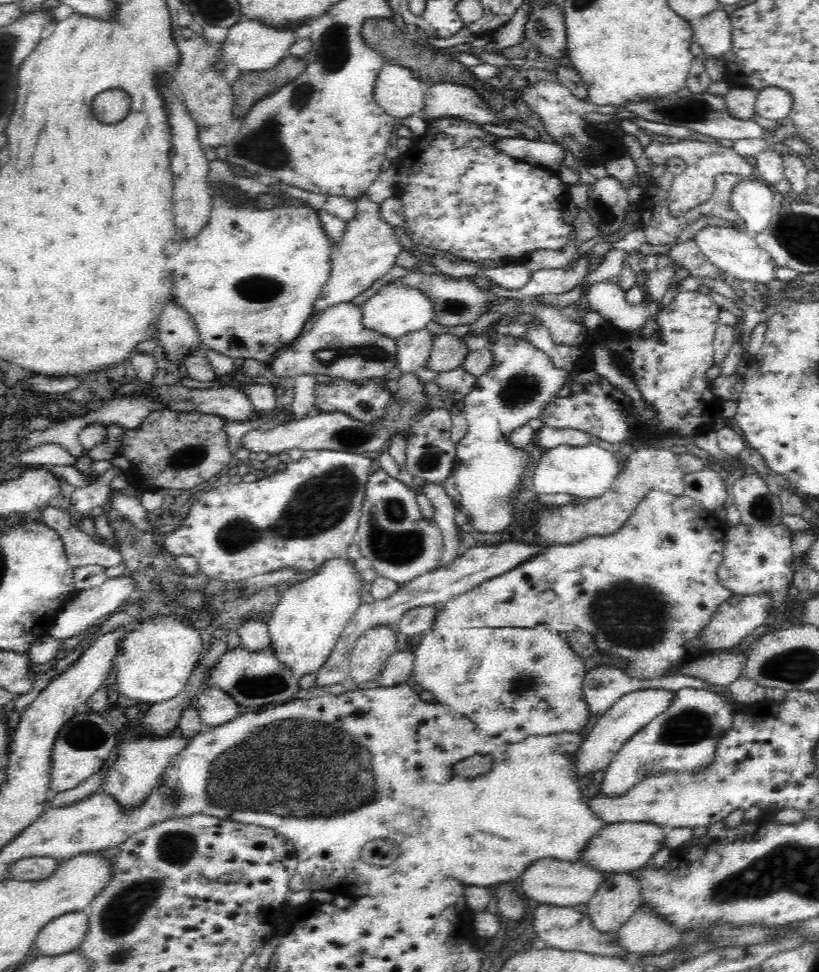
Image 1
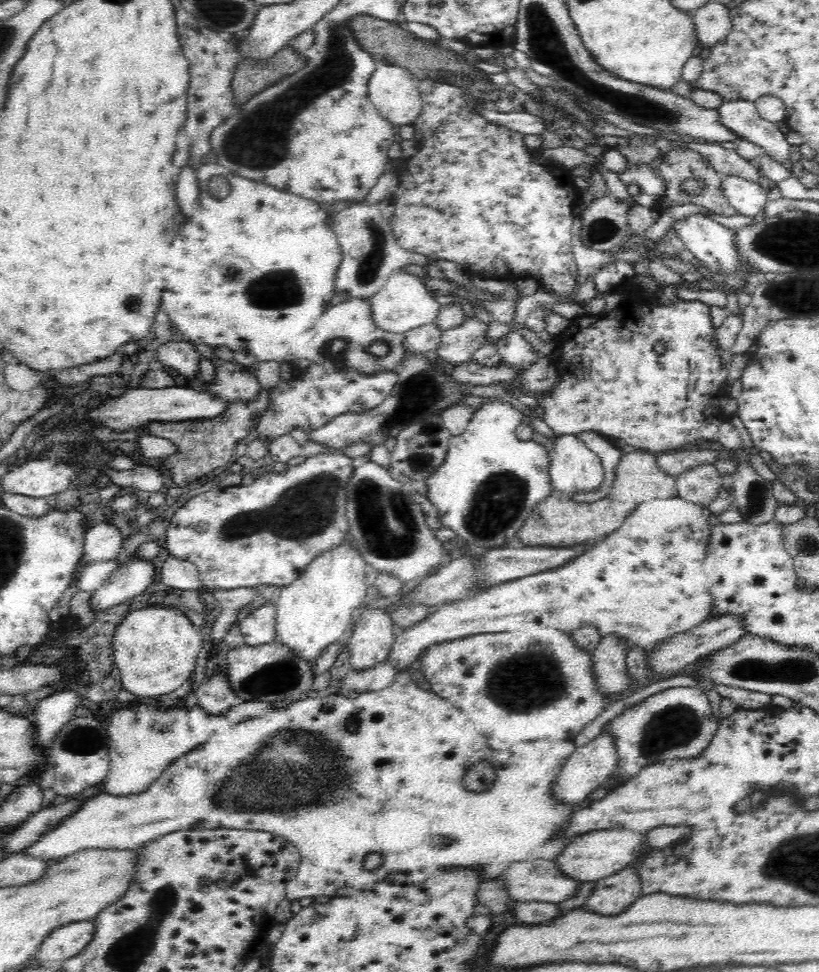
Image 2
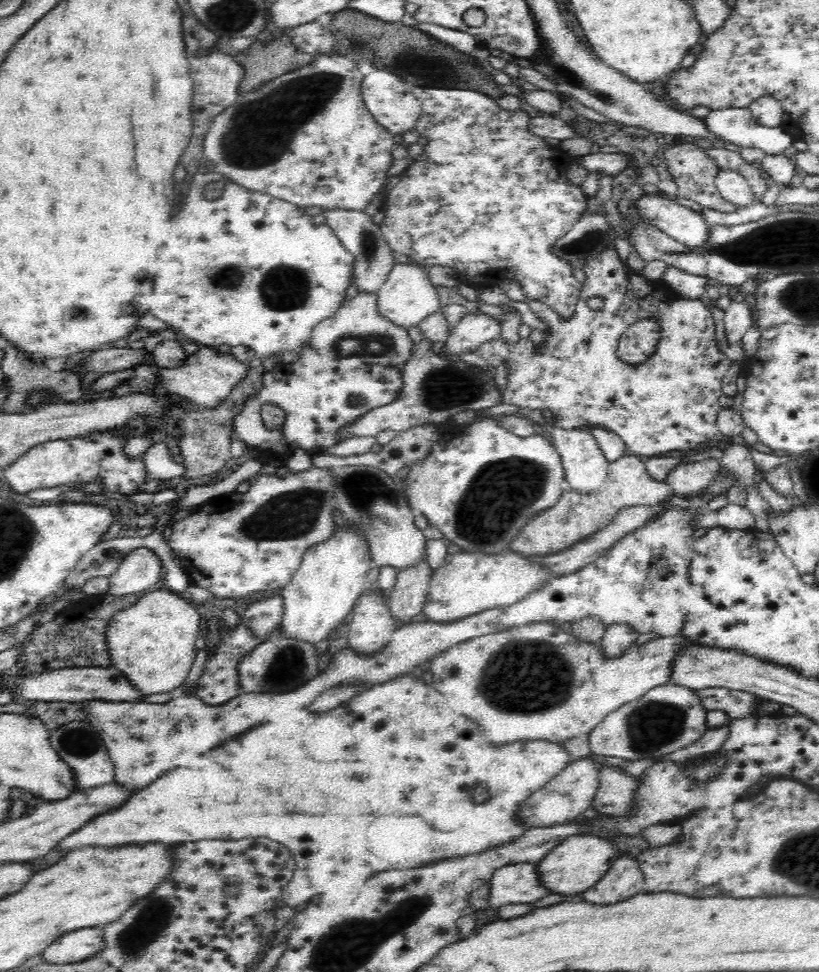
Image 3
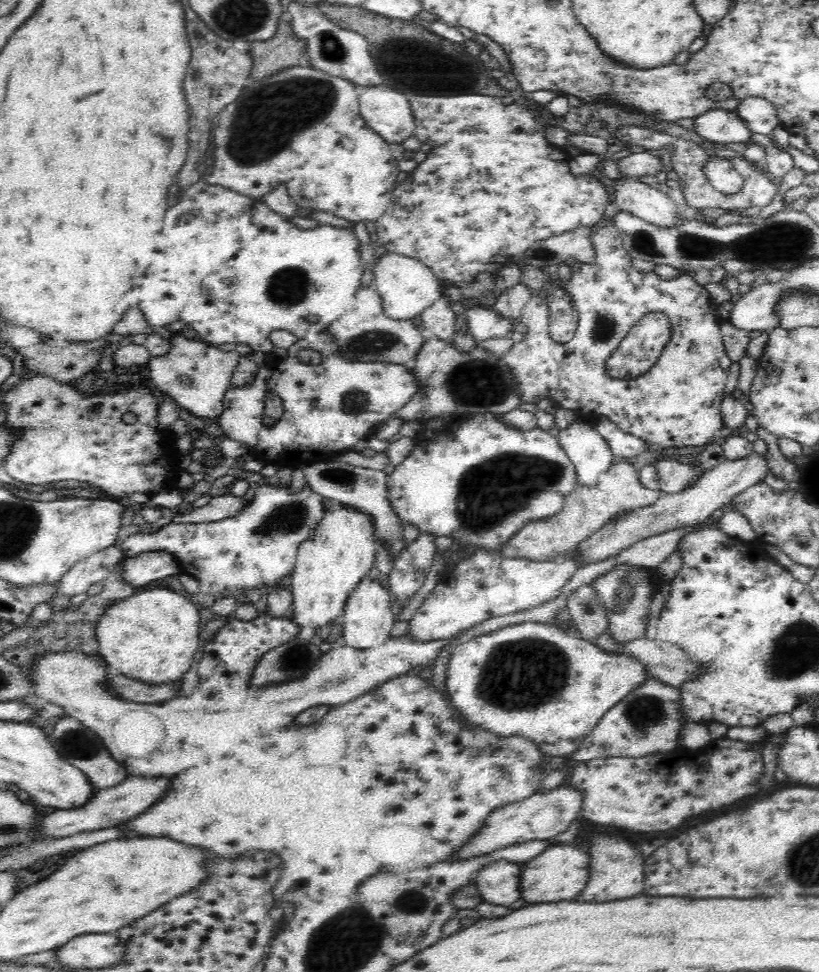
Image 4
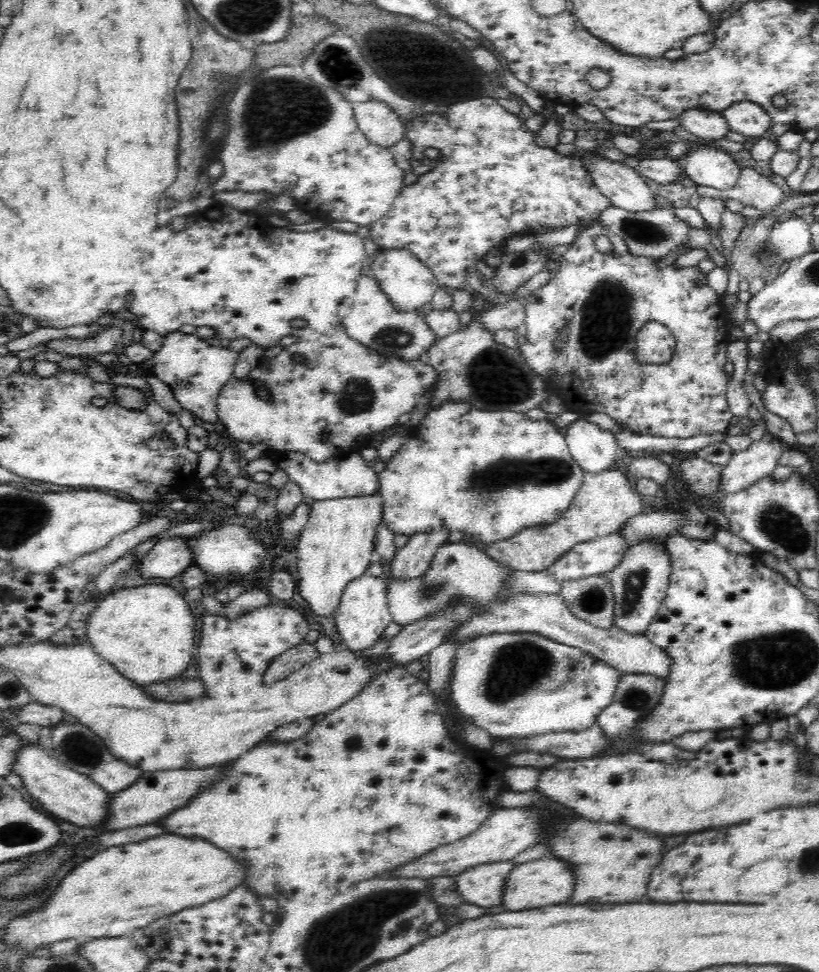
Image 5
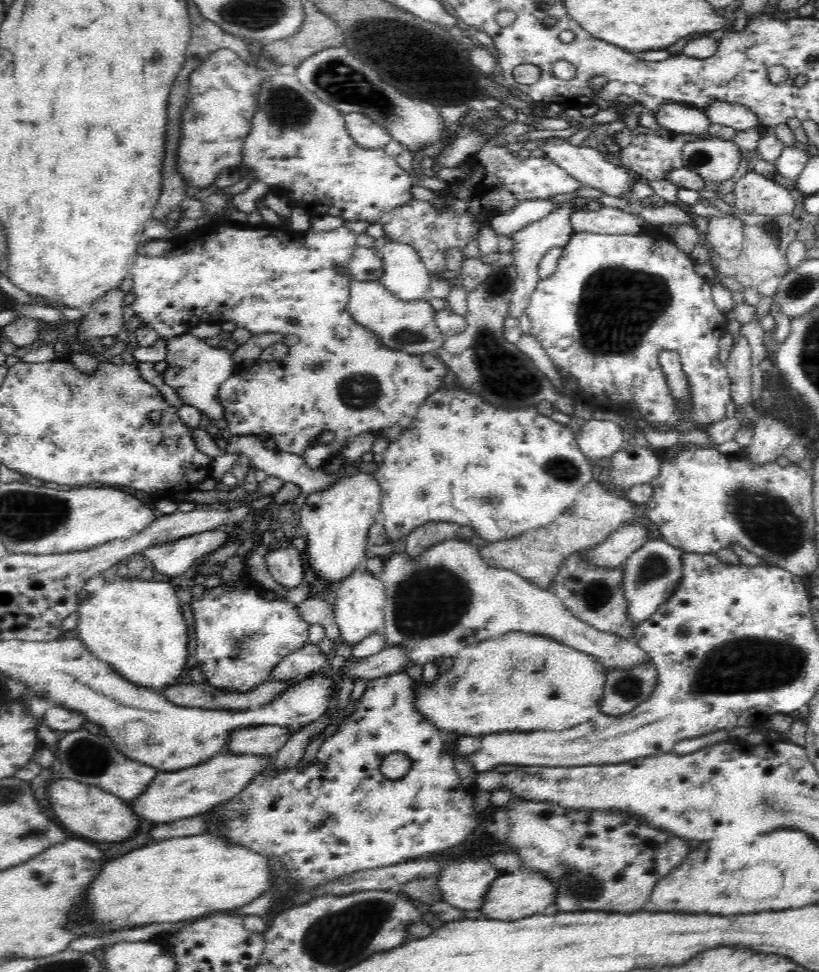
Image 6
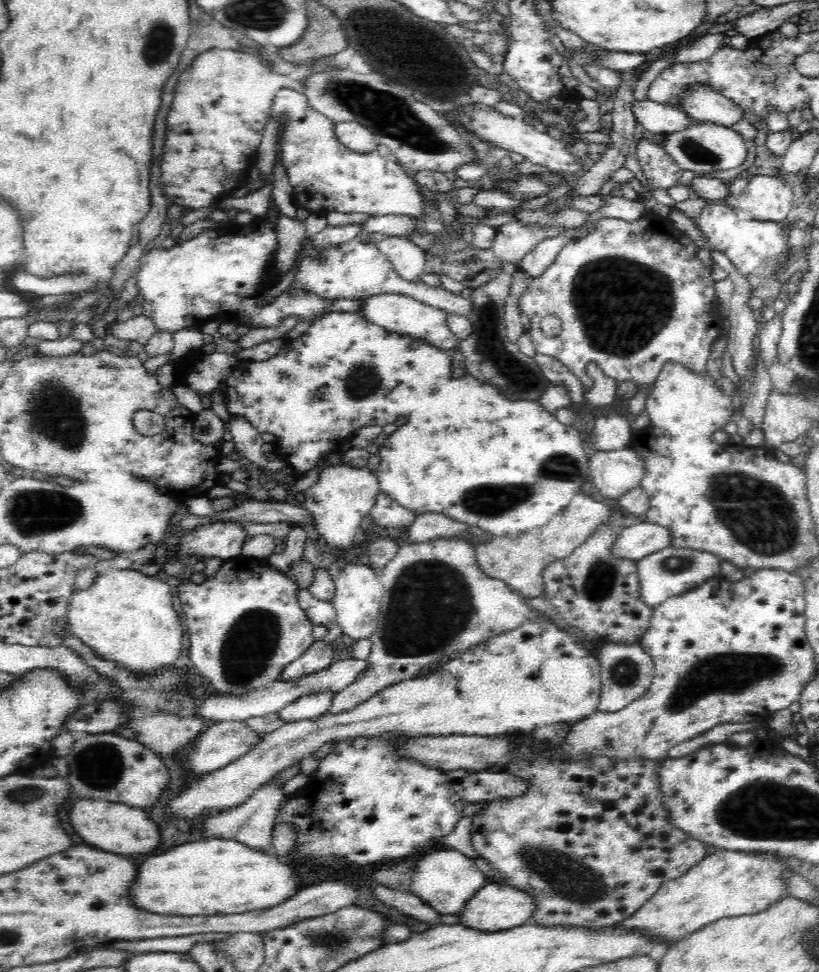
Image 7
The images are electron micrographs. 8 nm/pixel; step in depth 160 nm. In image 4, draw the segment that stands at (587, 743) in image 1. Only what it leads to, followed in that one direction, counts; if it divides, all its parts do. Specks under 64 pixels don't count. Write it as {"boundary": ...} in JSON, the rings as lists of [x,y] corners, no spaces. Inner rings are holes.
{"boundary":[[[563,783],[546,792],[536,792],[528,798],[495,809],[486,818],[485,824],[482,824],[480,832],[474,838],[470,838],[458,852],[454,852],[454,856],[450,856],[448,861],[473,859],[508,845],[558,836],[568,830],[572,821],[578,818],[580,811],[582,811],[582,793],[572,785]]]}

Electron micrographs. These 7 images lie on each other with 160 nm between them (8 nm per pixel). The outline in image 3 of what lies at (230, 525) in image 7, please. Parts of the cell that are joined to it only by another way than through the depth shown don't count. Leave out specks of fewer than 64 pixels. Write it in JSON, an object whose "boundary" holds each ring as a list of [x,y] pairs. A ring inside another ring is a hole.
{"boundary":[[[136,547],[109,576],[110,586],[107,592],[112,596],[134,593],[142,595],[160,580],[164,571],[162,569],[162,561],[154,551],[146,547]]]}

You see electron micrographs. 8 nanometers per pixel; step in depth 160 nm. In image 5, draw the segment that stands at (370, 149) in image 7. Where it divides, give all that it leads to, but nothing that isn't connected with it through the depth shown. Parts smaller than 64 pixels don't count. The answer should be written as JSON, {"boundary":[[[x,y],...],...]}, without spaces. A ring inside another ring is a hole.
{"boundary":[[[367,100],[355,102],[352,107],[358,128],[370,142],[391,147],[405,139],[406,127],[388,103]]]}

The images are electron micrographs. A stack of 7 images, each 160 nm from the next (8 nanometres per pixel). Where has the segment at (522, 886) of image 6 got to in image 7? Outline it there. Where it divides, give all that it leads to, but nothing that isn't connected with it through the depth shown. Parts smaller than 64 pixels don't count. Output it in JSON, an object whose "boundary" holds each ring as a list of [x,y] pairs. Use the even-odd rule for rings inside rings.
{"boundary":[[[499,878],[489,881],[483,888],[480,888],[458,915],[460,922],[470,928],[508,930],[508,928],[524,924],[529,918],[532,919],[535,908],[535,899],[531,898],[530,894],[504,884]]]}

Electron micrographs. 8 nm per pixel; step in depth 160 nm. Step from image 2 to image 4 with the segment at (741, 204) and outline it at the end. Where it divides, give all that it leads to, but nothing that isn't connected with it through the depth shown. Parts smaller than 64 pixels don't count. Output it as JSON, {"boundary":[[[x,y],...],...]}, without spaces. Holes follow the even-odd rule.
{"boundary":[[[711,157],[706,160],[704,175],[710,184],[724,194],[738,194],[743,186],[742,175],[733,167],[726,158]]]}

